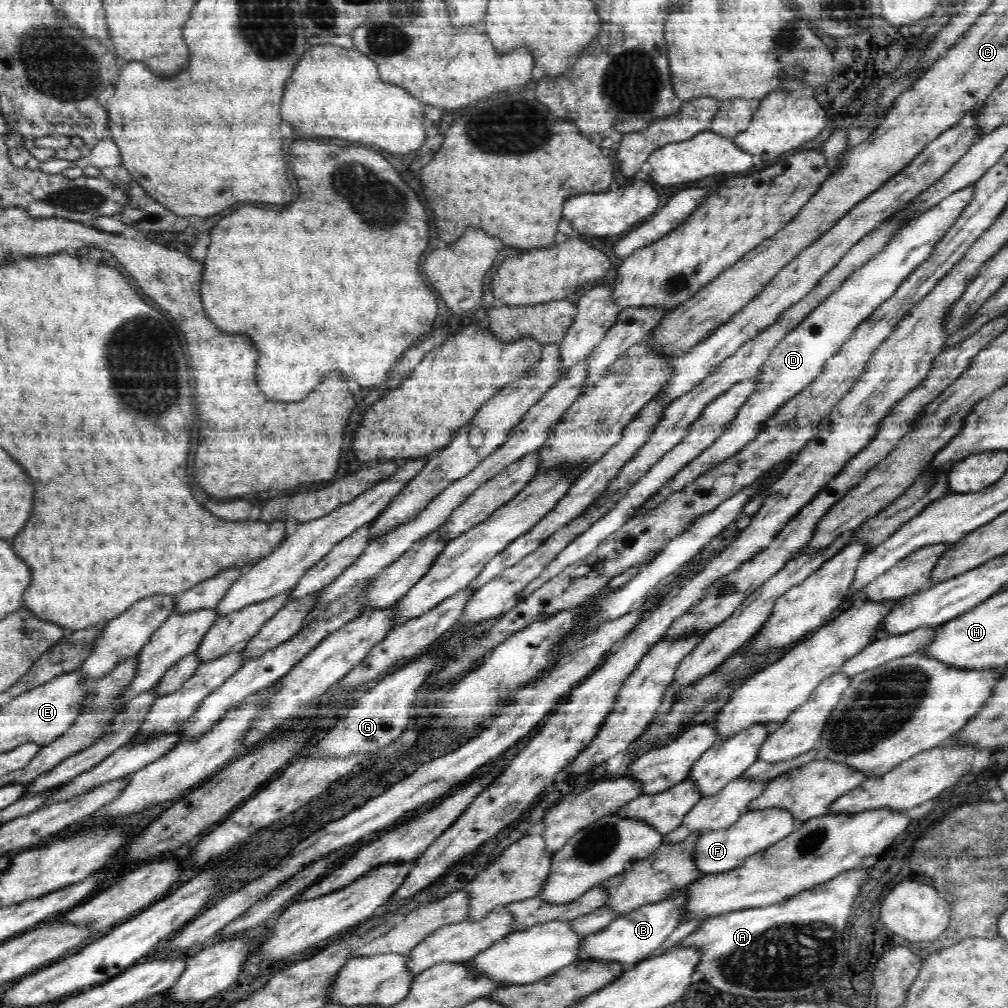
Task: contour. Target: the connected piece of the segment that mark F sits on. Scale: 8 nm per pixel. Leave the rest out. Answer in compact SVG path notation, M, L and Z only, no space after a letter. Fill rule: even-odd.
M782 808L748 811L739 816L739 819L728 828L702 832L698 836L699 839L695 841L692 859L697 869L704 874L728 872L730 869L742 866L749 856L766 850L769 846L792 834L798 824L794 817Z

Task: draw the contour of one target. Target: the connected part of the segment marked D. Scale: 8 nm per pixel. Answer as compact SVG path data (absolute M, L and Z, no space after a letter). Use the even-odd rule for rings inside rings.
M968 184L948 198L937 203L936 206L924 211L924 214L916 216L914 222L902 228L884 248L882 248L872 260L866 262L852 276L848 277L830 296L820 302L800 324L794 327L772 348L768 358L760 368L756 391L748 396L738 415L729 422L724 434L718 440L708 446L700 456L680 469L658 492L654 493L647 501L646 506L640 506L635 510L634 517L641 517L653 508L656 508L670 493L678 492L684 485L699 475L706 472L711 466L726 460L727 457L737 453L743 445L747 445L758 434L759 427L774 413L782 408L783 404L798 394L818 373L822 372L828 360L850 338L854 329L863 321L879 304L888 300L898 285L923 261L930 256L934 245L950 230L954 221L962 214L963 208L971 200L975 185Z

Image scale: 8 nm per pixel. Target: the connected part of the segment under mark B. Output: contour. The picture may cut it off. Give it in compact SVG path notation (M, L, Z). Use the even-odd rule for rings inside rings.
M685 890L679 891L666 900L635 908L628 914L618 916L602 930L586 935L582 938L579 955L582 954L583 958L587 960L621 963L626 967L644 961L679 925L680 911L684 902L682 893L685 893Z

